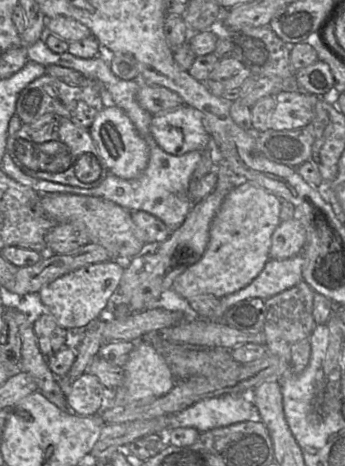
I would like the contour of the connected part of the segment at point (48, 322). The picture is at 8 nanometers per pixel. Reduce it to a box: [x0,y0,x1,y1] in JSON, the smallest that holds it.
[34,311,67,358]

